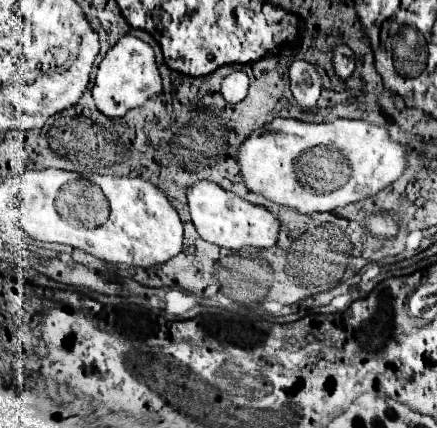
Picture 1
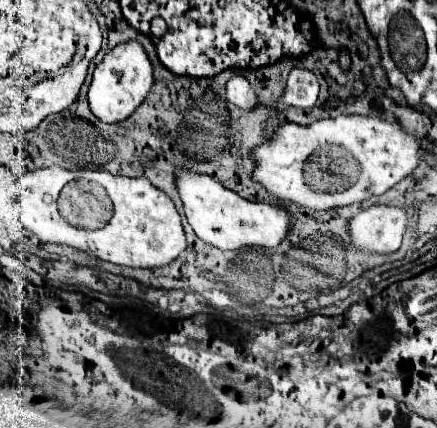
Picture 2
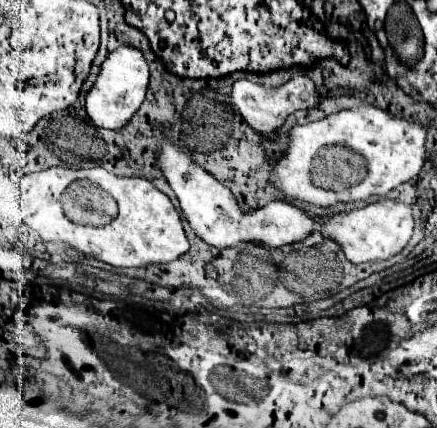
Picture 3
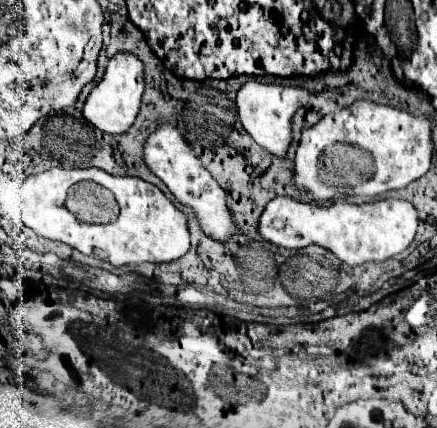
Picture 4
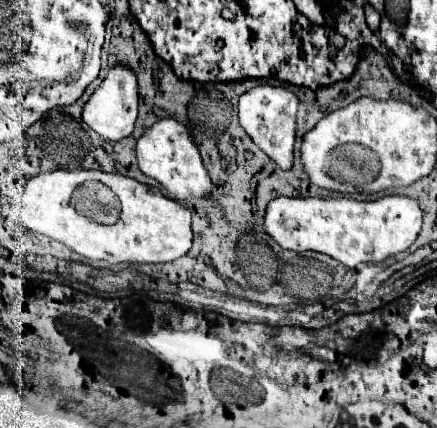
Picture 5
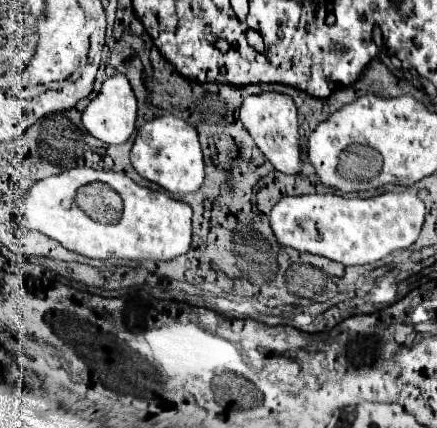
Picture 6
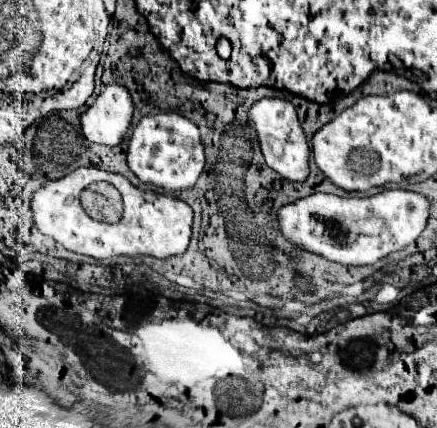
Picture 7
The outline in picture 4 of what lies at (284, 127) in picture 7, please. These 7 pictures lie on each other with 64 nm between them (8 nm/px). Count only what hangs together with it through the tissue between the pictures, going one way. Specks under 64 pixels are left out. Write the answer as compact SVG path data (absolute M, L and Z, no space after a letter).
M246 82L240 86L236 94L238 104L238 118L246 132L268 152L276 156L284 156L292 136L290 136L290 120L294 112L310 100L310 92L302 86L282 86L282 84L260 84L260 82Z

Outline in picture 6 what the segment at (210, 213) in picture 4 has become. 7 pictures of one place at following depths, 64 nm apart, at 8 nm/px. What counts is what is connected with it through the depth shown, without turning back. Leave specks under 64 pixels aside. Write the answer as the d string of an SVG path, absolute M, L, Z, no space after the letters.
M172 114L154 118L138 130L130 160L140 176L148 178L150 182L160 184L164 190L172 194L182 194L182 196L192 194L192 192L198 192L204 184L206 174L204 174L198 134L192 126L188 126L184 120Z

